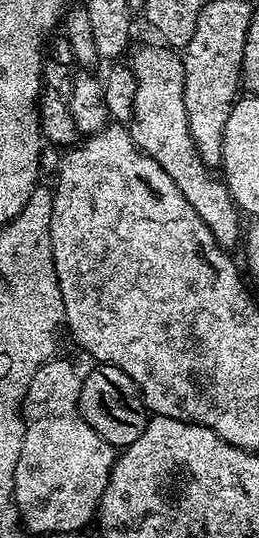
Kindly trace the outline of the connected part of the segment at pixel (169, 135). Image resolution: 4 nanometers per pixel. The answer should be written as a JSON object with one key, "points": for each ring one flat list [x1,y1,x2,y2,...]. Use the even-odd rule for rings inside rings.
{"points":[[157,45,142,46,134,55,129,55,128,67,138,85,133,117,128,122,130,135,144,153,152,156,152,160,156,160,156,164,160,164,160,168,172,176,176,188,184,192,184,200,196,208,196,216,208,224,219,244,234,248,237,242,239,245,242,234,238,224,240,214,225,181,210,175,213,174,211,169,203,165,196,152,196,144,192,144,192,136,188,132,188,112,184,112,184,68,181,57,173,49]]}

